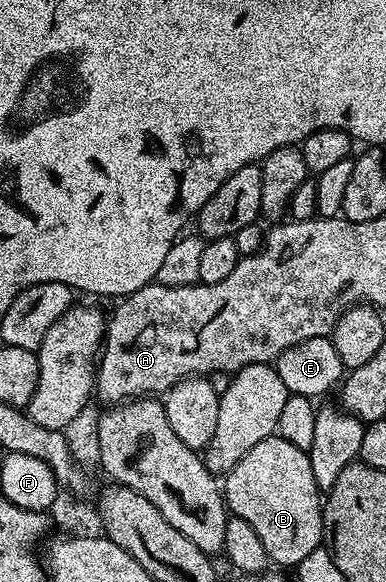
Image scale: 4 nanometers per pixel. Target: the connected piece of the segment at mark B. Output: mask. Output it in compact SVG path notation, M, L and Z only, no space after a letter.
M278 434L265 438L261 442L257 442L257 446L253 446L253 450L249 450L249 454L245 454L245 458L241 458L241 462L237 462L237 466L233 466L233 470L226 473L225 479L221 484L221 491L230 515L241 518L245 522L249 522L249 526L253 526L254 532L257 533L257 538L261 538L261 542L265 546L268 561L275 563L276 560L279 564L291 564L291 566L297 566L305 558L309 558L309 554L313 554L315 548L320 547L320 545L324 543L323 500L321 499L321 490L313 478L313 466L311 465L310 455L308 455L304 449L293 446L293 442L285 442L285 438L281 438Z

